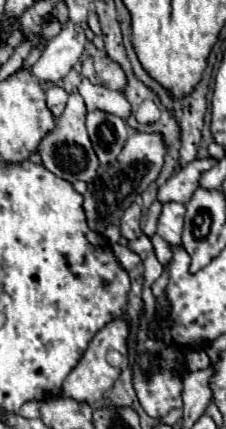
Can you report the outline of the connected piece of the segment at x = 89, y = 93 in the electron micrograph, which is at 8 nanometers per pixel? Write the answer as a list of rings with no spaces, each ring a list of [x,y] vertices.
[[[83,79],[79,85],[79,95],[83,97],[87,111],[107,111],[111,115],[119,115],[121,119],[129,119],[131,115],[131,105],[125,99],[123,93],[119,91],[109,91],[105,87],[99,87],[95,83],[91,83],[89,79]]]

